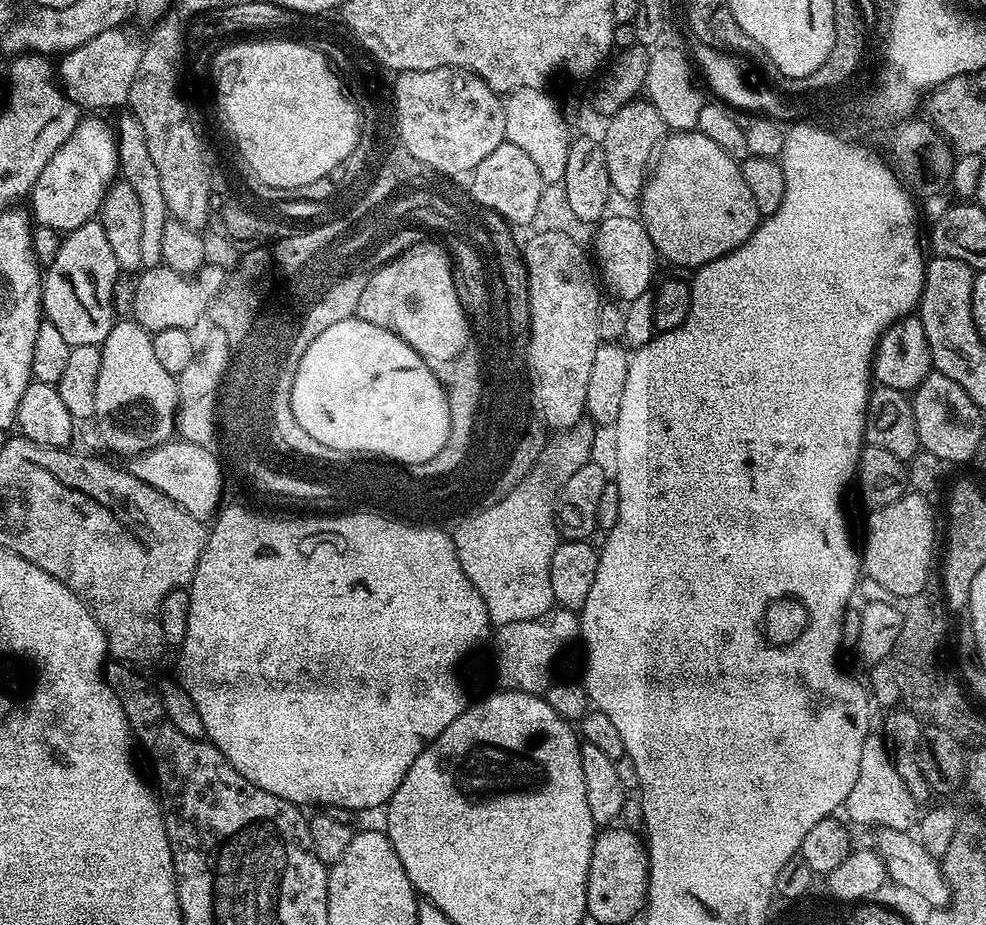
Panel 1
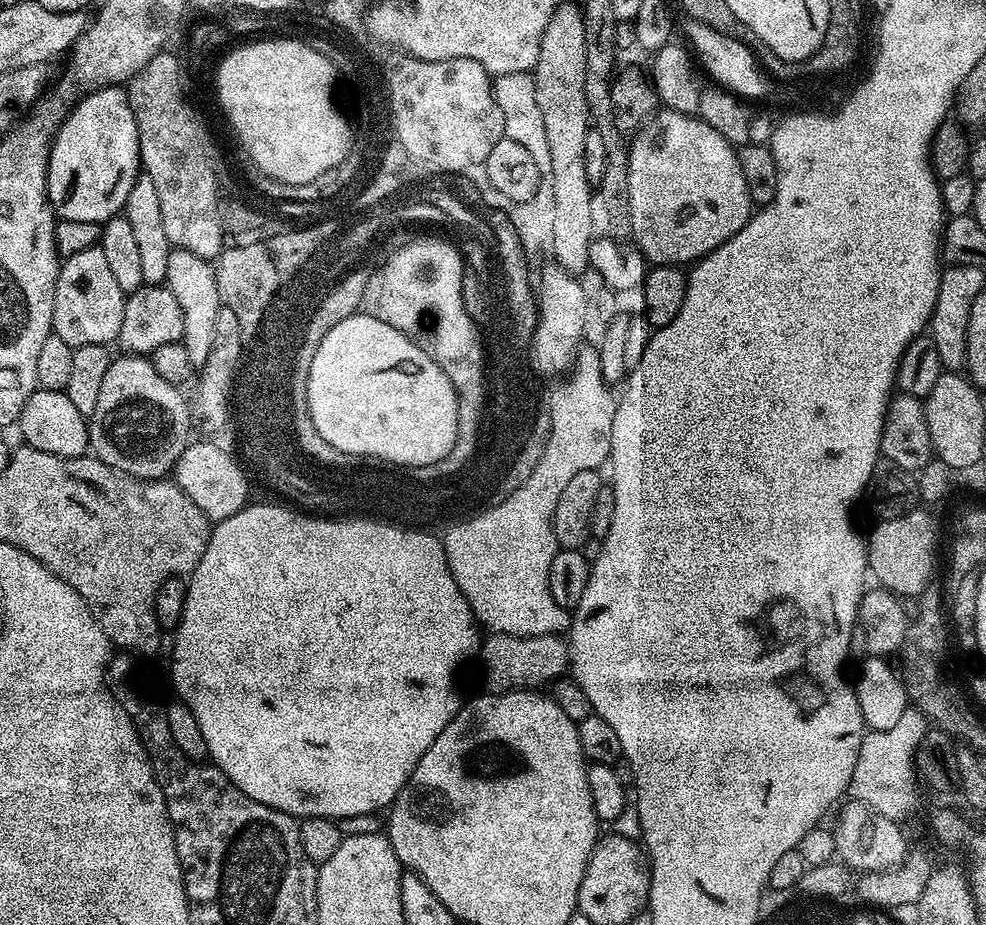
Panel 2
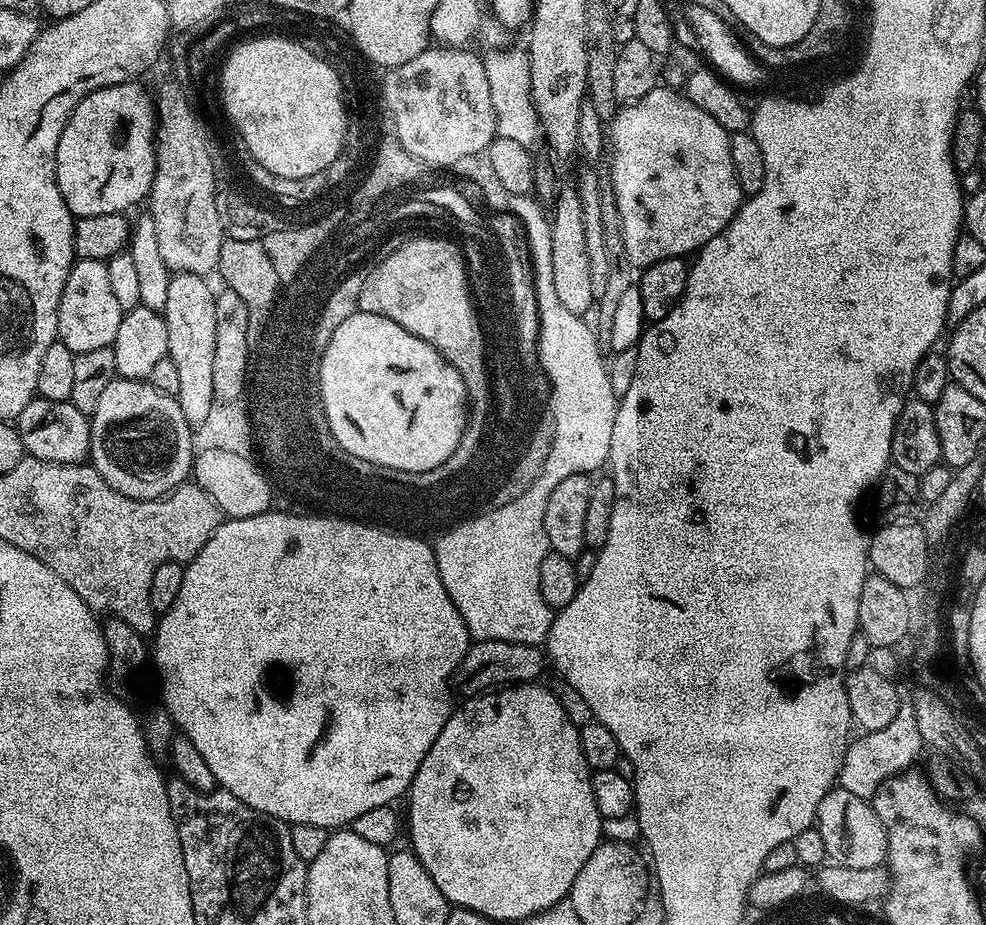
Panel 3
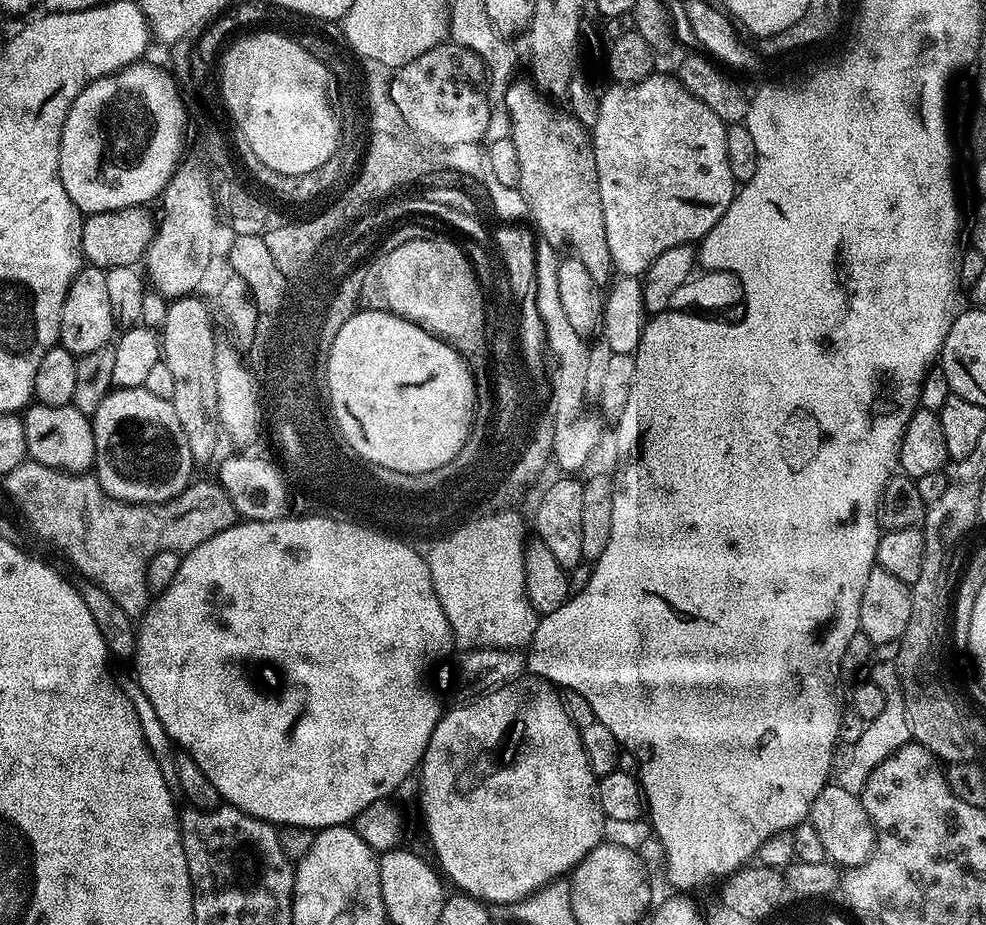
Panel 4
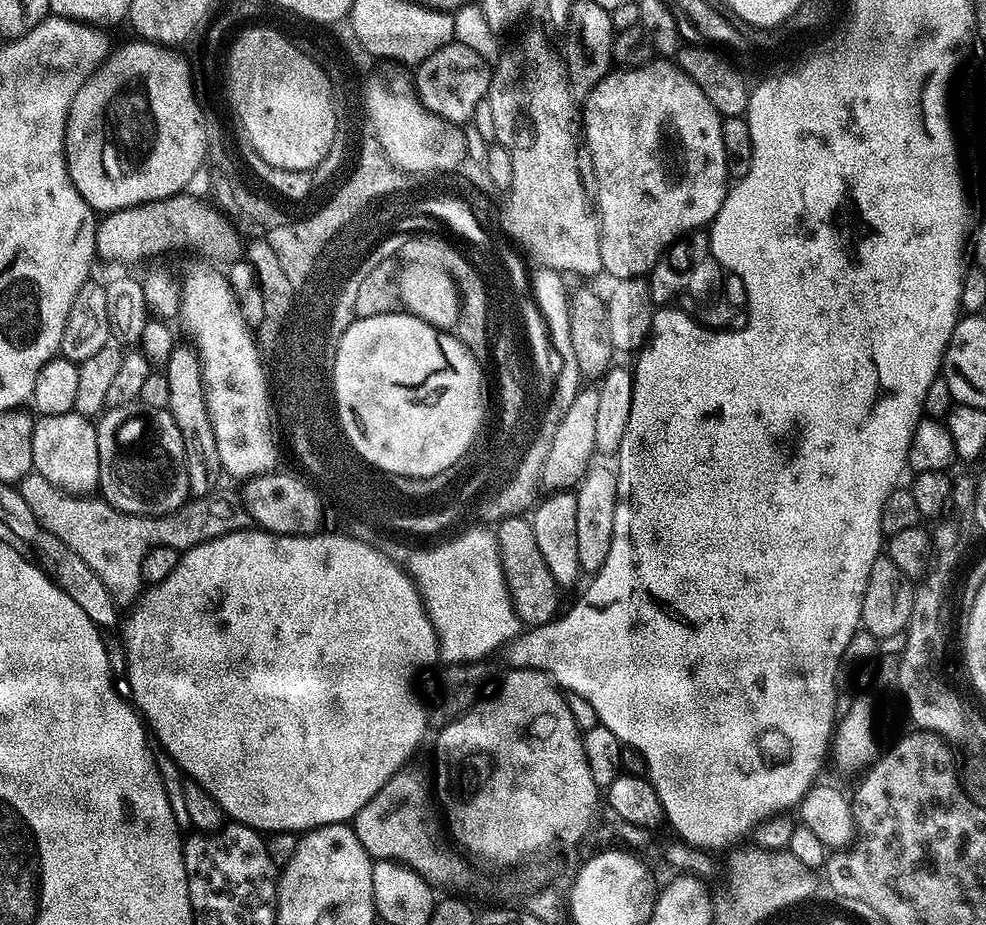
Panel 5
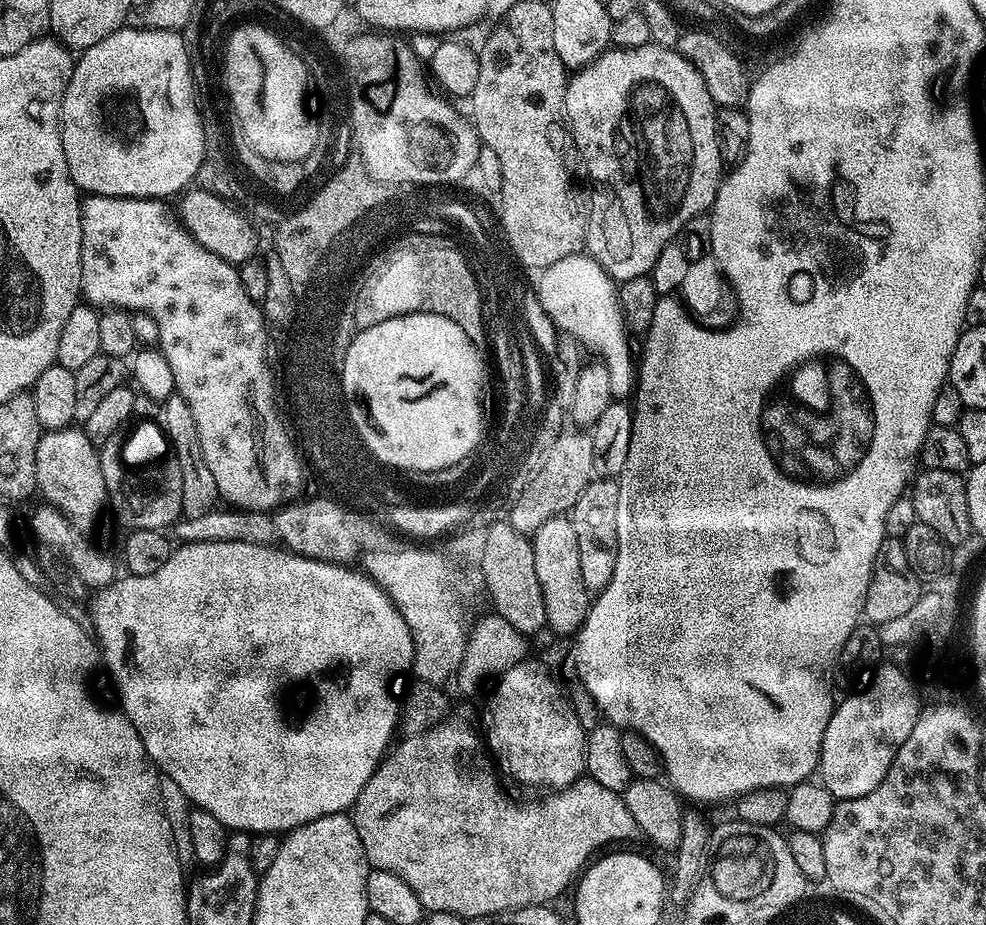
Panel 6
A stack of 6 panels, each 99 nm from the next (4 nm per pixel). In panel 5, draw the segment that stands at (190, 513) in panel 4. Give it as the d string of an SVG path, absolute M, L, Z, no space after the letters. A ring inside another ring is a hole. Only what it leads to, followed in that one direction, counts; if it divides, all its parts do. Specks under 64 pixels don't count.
M35 470L29 472L18 485L18 495L26 498L34 518L38 518L40 525L50 530L54 538L62 538L62 542L66 542L66 546L70 546L70 550L74 550L74 554L78 554L78 558L82 558L82 562L86 562L86 566L90 566L90 570L102 578L102 586L110 590L117 606L131 605L141 595L142 558L152 548L170 546L187 550L207 540L253 527L252 515L244 509L243 503L236 501L235 504L226 493L220 491L213 490L207 496L189 499L169 516L135 516L118 511L102 498L64 492L46 482L46 478Z

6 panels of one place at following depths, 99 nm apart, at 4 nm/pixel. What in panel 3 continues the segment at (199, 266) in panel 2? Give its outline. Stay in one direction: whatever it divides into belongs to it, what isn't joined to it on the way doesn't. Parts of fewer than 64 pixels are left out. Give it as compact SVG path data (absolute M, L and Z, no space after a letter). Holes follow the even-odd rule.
M189 272L175 273L170 282L170 290L166 293L166 306L162 313L168 330L168 357L178 369L178 394L175 398L178 406L182 406L182 414L186 414L186 422L193 426L199 426L206 421L206 418L209 417L211 403L214 402L214 302L216 301L216 292L206 281L204 276L195 276Z

